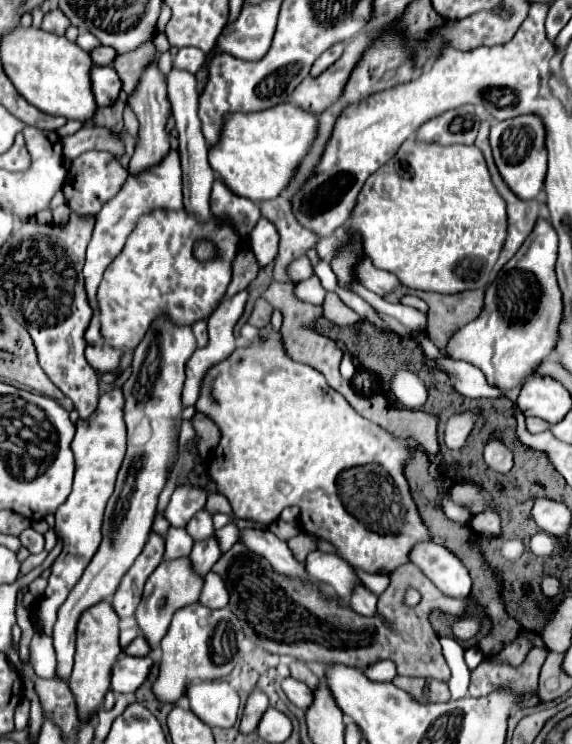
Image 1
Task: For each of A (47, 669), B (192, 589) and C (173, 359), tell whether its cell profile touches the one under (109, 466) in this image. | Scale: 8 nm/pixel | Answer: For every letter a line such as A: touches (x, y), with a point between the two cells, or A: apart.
A: touches (44, 633)
B: apart
C: touches (103, 513)

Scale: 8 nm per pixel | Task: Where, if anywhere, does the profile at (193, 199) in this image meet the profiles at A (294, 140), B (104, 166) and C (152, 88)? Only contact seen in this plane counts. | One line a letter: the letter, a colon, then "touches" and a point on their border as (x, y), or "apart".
A: touches (210, 164)
B: apart
C: touches (168, 96)

